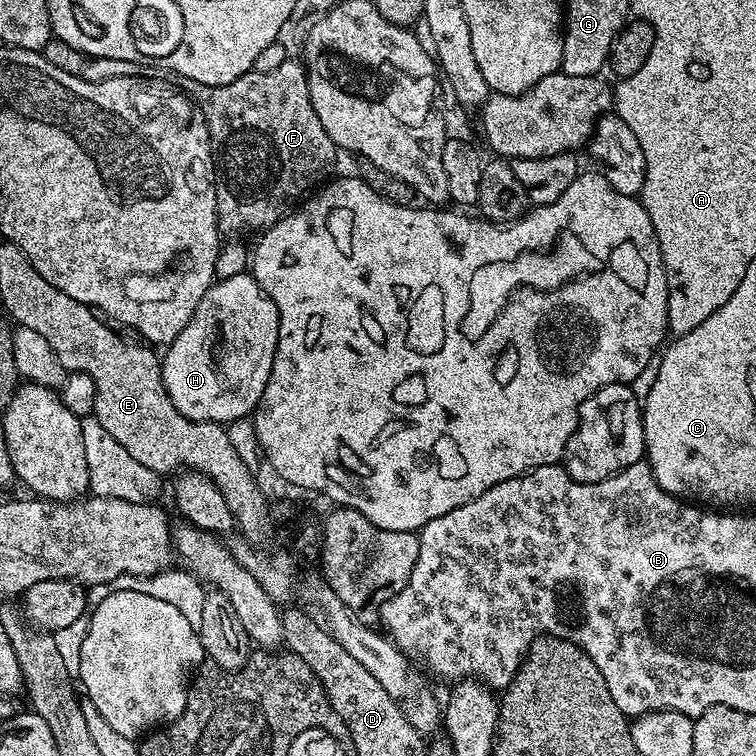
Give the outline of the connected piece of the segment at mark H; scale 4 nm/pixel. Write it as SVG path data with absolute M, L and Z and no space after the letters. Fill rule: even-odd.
M247 271L239 272L236 276L225 276L217 279L212 287L206 290L202 302L198 302L198 310L190 318L190 322L186 322L182 334L178 334L178 338L174 338L174 342L167 345L165 352L168 353L163 353L162 376L164 378L164 385L166 386L166 394L170 398L170 402L174 402L174 406L178 406L178 410L182 410L182 414L186 414L186 418L190 418L191 420L214 422L215 424L227 426L234 420L243 420L251 417L256 411L262 394L266 390L266 382L270 382L270 370L274 366L274 350L278 350L279 321L278 306L274 306L274 302L265 294L262 286L258 286L258 282Z

